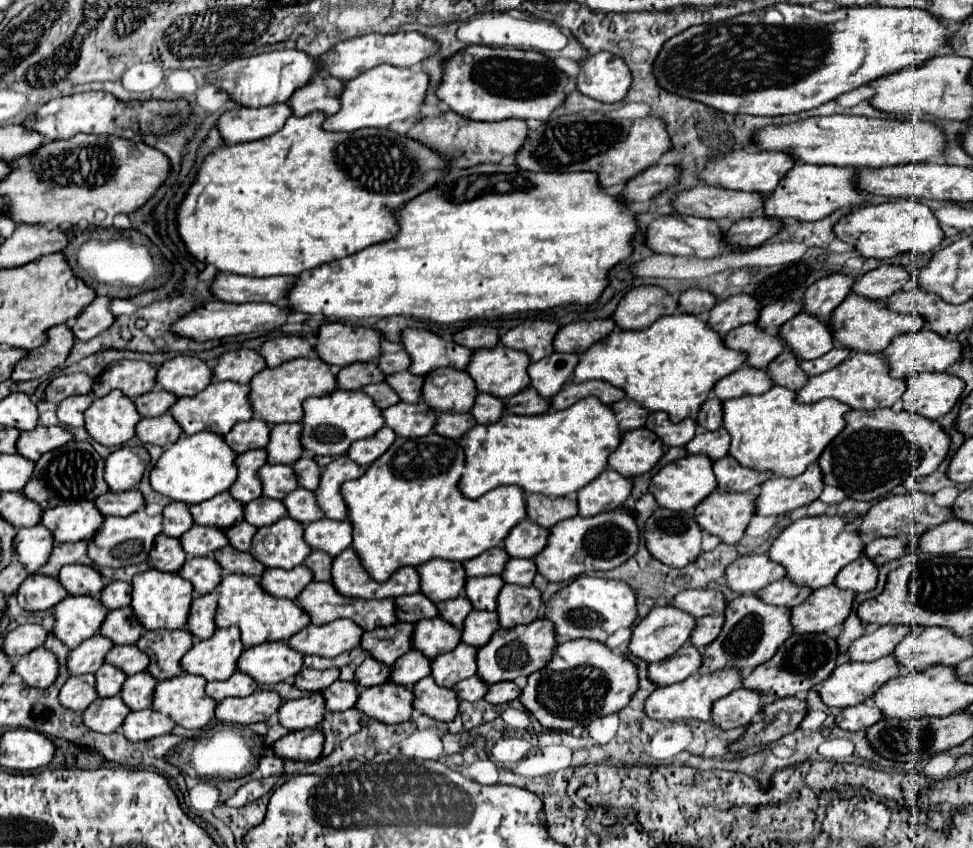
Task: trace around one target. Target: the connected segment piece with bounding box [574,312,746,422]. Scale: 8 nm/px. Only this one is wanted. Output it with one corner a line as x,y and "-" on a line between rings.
676,312
658,318
644,330
616,328
608,338
596,342
580,356
574,382
606,380
622,388
640,406
668,412
672,422
680,422
684,418
696,418
714,384
744,364
744,352
728,348
722,334
712,332
706,320

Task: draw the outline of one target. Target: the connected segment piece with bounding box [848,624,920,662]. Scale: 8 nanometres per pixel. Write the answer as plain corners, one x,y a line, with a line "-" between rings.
902,624
900,626
880,626
876,632
866,634
850,644
850,648
848,648
850,660
870,662
870,660
884,658
884,656
892,654
892,648
896,648
896,644
900,644
900,640
904,640
904,636
908,636
910,632
916,632
916,630
920,630
920,628
902,626

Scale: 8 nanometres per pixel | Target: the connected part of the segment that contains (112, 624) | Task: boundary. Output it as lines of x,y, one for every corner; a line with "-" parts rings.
128,606
112,610
100,628
100,634
110,638
114,644
136,644
142,632
144,628
140,628
140,624
132,620
132,610

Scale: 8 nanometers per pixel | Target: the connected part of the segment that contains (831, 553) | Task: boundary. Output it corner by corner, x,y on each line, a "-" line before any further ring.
814,516
814,518
800,518
792,522
788,528
780,532
780,536
774,540
772,548
768,550
768,556
774,562
780,562
786,568
786,576
792,578
800,586
808,586
812,590
828,586
834,582
836,574
862,556
864,552
864,540
858,530
848,530
848,518
846,516

